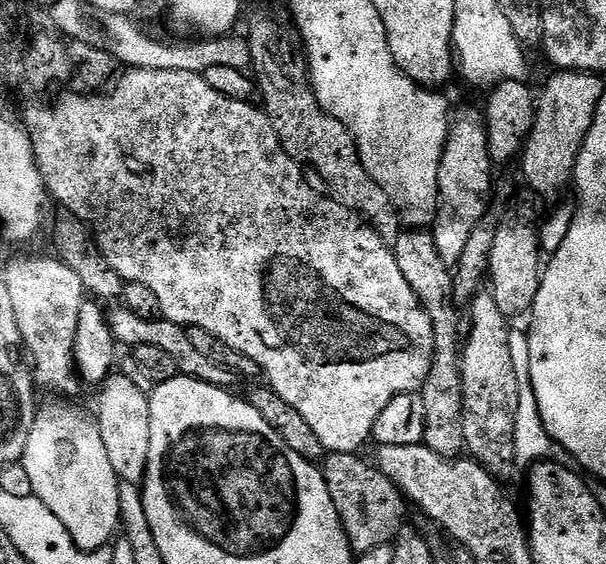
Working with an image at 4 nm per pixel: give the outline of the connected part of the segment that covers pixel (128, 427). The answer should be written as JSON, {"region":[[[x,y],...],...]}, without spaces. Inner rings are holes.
{"region":[[[120,372],[110,375],[100,385],[96,421],[106,447],[107,456],[120,481],[138,485],[144,481],[150,446],[149,396]]]}

